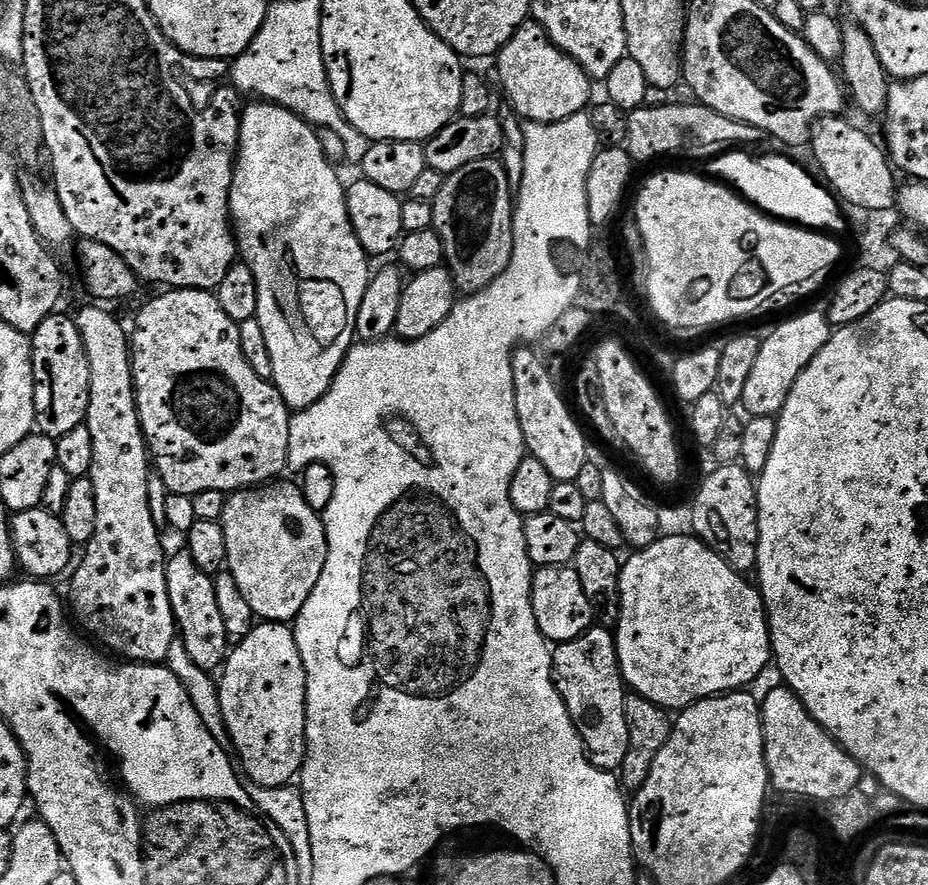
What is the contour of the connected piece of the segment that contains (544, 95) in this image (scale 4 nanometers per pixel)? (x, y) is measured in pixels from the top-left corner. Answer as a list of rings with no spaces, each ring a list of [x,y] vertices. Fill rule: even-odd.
[[[529,19],[506,42],[504,49],[495,57],[496,72],[504,87],[504,96],[521,121],[534,124],[553,124],[562,122],[574,114],[585,111],[593,103],[592,77],[570,58],[548,37],[546,30]],[[592,100],[592,101],[591,101]],[[589,103],[589,104],[588,104]],[[588,104],[588,105],[587,105]]]

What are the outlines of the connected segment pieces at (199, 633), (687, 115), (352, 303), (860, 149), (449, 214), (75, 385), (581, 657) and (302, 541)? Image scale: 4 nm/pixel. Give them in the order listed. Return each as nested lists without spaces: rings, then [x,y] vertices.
[[[180,550],[167,557],[166,590],[170,594],[170,606],[176,619],[179,639],[183,640],[190,658],[194,658],[194,662],[198,662],[204,672],[215,673],[223,669],[230,645],[222,614],[218,611],[213,577],[194,566],[194,558],[190,558],[188,551]]]
[[[699,102],[692,104],[660,104],[657,108],[645,106],[628,113],[627,152],[633,161],[656,160],[679,150],[691,140],[701,140],[704,144],[732,144],[728,146],[748,146],[766,140],[766,134],[749,124],[726,118]]]
[[[252,103],[256,104],[250,105],[249,108],[247,105],[240,114],[240,147],[236,149],[236,167],[232,169],[228,215],[232,218],[239,255],[243,263],[248,264],[250,270],[254,270],[254,282],[258,282],[258,310],[254,319],[260,323],[262,331],[266,334],[266,346],[270,346],[270,362],[274,362],[271,381],[282,394],[289,409],[299,410],[314,406],[314,402],[318,402],[330,390],[349,348],[356,340],[358,306],[362,306],[362,298],[366,294],[366,286],[370,279],[370,257],[354,234],[346,210],[345,181],[340,181],[340,176],[336,173],[339,171],[329,162],[326,154],[322,154],[322,142],[317,129],[280,104]]]
[[[840,116],[827,117],[813,127],[810,149],[816,155],[816,164],[824,171],[827,187],[845,205],[866,207],[868,210],[890,210],[898,204],[897,173],[886,155],[860,128]]]
[[[499,159],[470,162],[470,166],[462,166],[462,170],[447,173],[442,194],[438,194],[432,209],[434,210],[432,227],[438,234],[438,238],[442,238],[447,270],[461,293],[481,292],[510,266],[514,250],[512,233],[514,188],[509,184],[507,172]]]
[[[60,315],[47,316],[30,336],[36,428],[54,441],[74,430],[74,426],[85,423],[90,406],[90,362],[86,358],[86,346],[82,346],[82,334],[75,319]]]
[[[593,626],[586,634],[570,642],[555,645],[552,648],[552,680],[570,710],[570,718],[582,738],[589,762],[607,772],[619,773],[626,762],[626,750],[630,750],[630,726],[626,722],[626,685],[620,674],[615,631]]]
[[[269,482],[263,486],[253,486],[241,491],[231,493],[226,502],[226,510],[220,519],[220,525],[226,530],[226,554],[228,555],[227,571],[234,574],[234,582],[238,582],[238,587],[242,589],[242,595],[246,597],[246,602],[250,602],[250,610],[264,622],[292,622],[295,621],[296,615],[306,606],[306,598],[318,586],[318,578],[322,578],[322,566],[326,566],[326,554],[328,553],[328,539],[321,513],[315,512],[314,509],[306,502],[302,494],[299,483],[280,484],[281,482]]]

